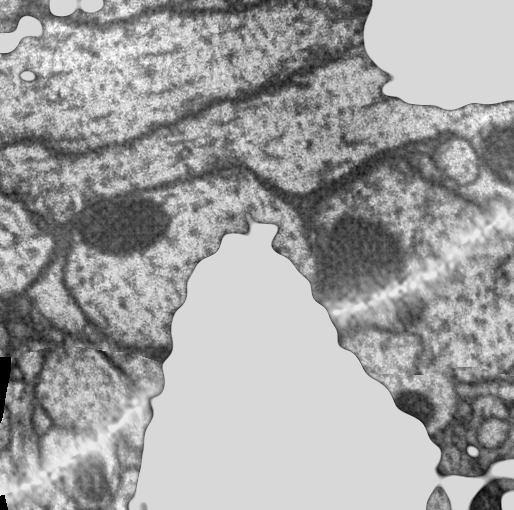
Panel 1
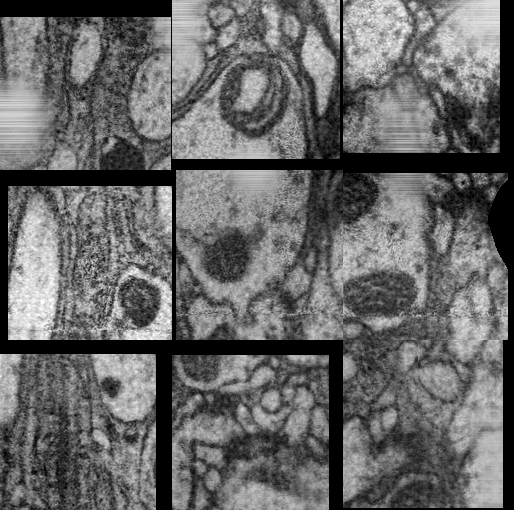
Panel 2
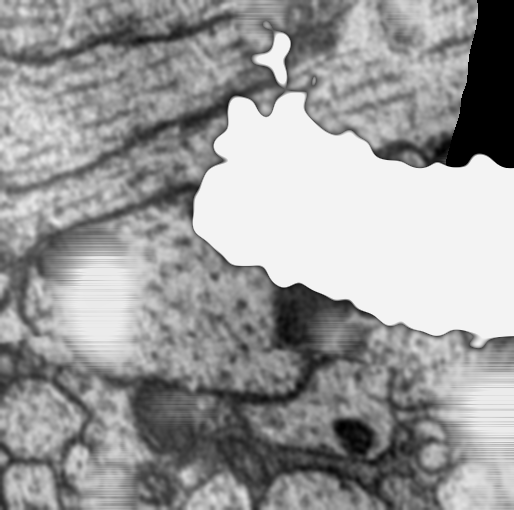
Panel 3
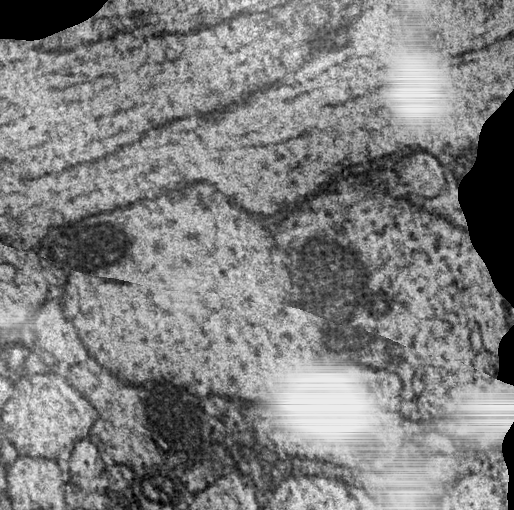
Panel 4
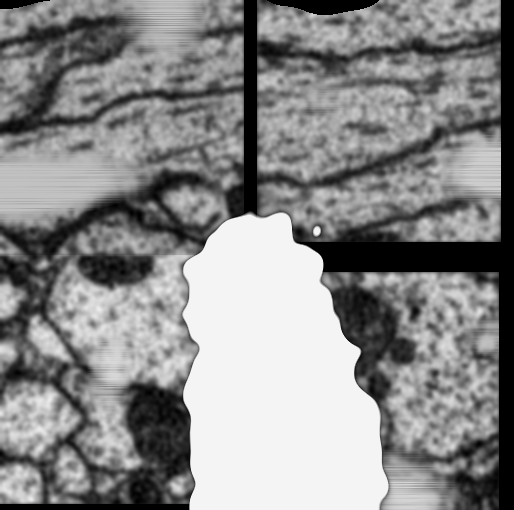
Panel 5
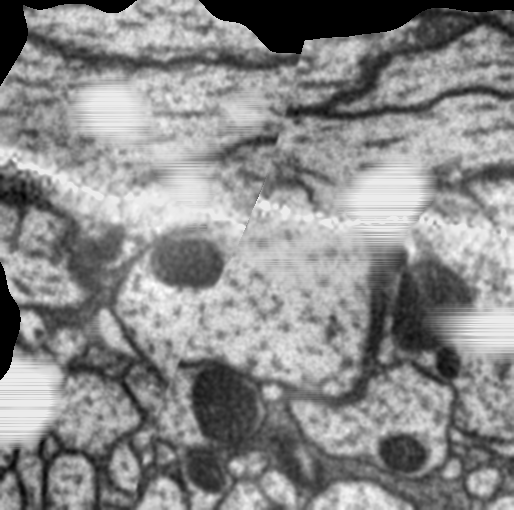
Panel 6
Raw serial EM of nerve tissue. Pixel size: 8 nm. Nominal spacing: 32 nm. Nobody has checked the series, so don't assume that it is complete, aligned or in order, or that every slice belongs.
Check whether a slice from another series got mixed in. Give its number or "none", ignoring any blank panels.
2

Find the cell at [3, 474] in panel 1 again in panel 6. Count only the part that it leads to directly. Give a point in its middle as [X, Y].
[4, 509]

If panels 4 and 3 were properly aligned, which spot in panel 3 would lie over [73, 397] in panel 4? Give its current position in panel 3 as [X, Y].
[63, 399]

